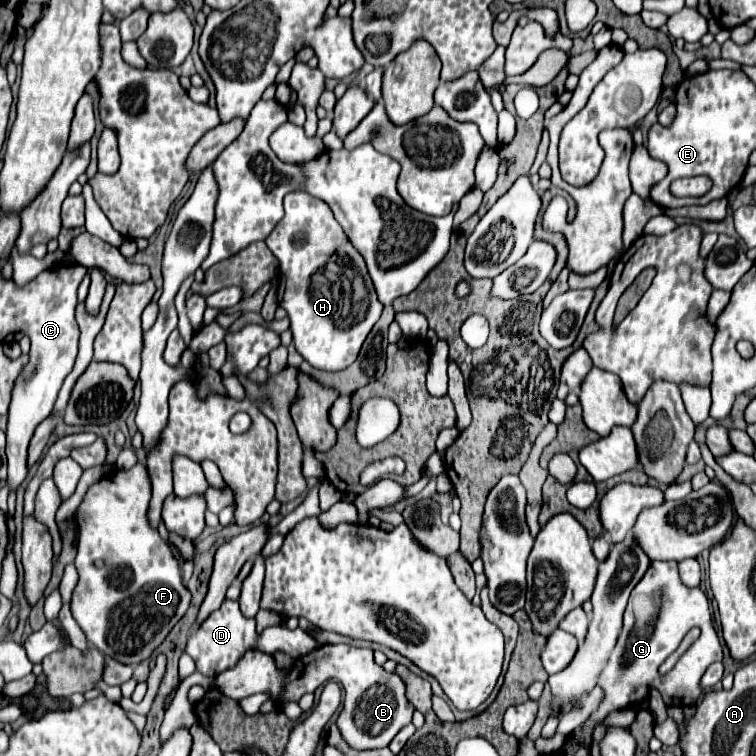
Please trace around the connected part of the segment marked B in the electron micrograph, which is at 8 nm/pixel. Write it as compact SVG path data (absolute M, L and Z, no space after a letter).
M322 645L298 659L290 671L278 671L272 655L258 649L246 651L238 663L216 677L216 687L230 699L244 699L254 693L272 693L272 701L280 705L282 701L298 701L304 693L314 693L318 685L324 685L328 679L336 679L344 685L344 713L338 715L336 725L342 733L342 739L356 751L388 747L394 735L412 721L414 707L406 699L404 683L396 673L384 671L374 663L372 649L362 649L354 645Z

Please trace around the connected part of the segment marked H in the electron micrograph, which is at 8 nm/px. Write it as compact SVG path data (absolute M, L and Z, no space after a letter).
M288 193L284 211L284 219L266 237L268 249L280 263L278 305L290 317L292 341L304 361L320 371L342 371L356 361L384 306L376 299L362 255L350 245L324 201L308 193Z

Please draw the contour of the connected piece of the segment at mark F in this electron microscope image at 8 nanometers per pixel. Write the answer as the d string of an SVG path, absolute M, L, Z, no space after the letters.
M136 463L128 471L114 471L94 483L76 511L80 539L74 565L80 577L72 591L70 611L84 631L86 639L100 653L126 665L138 665L142 659L148 659L152 651L166 639L170 629L182 619L190 605L190 593L182 585L178 561L174 559L170 547L162 541L158 531L150 529L148 525L146 511L150 493L152 483L148 469Z

